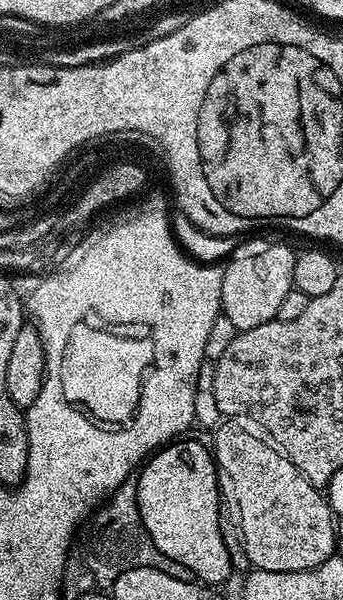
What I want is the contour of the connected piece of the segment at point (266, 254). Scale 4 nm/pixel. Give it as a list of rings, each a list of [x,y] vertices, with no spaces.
[[[251,239],[232,253],[231,260],[223,267],[221,315],[235,326],[236,332],[265,325],[275,318],[281,301],[285,301],[285,293],[293,290],[295,256],[296,252],[285,244],[266,243],[263,239]]]

